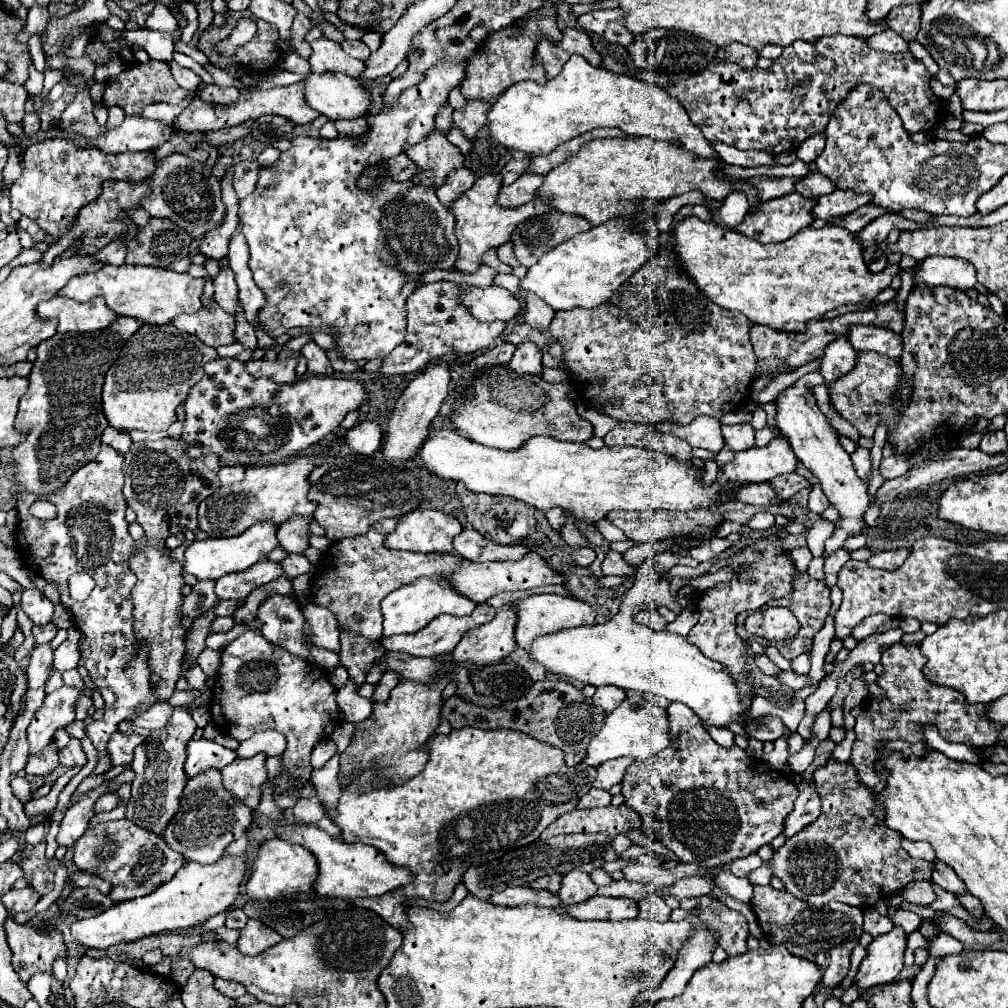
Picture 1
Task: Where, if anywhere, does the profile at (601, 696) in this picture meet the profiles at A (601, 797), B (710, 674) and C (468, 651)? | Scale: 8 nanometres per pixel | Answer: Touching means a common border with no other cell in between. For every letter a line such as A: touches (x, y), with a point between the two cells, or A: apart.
A: apart
B: touches (614, 685)
C: apart

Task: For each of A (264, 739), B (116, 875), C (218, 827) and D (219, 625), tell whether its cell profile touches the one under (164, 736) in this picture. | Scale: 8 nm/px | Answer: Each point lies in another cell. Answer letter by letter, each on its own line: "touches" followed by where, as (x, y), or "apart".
A: apart
B: touches (143, 827)
C: touches (177, 810)
D: apart

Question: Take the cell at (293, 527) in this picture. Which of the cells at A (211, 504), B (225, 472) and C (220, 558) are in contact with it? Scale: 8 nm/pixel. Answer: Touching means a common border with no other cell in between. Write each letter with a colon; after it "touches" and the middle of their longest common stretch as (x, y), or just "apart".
A: touches (294, 516)
B: apart
C: touches (277, 536)

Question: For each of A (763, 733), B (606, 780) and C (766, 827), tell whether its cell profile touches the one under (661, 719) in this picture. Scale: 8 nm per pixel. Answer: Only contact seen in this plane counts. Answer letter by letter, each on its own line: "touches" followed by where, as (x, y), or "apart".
A: apart
B: touches (617, 758)
C: touches (667, 746)

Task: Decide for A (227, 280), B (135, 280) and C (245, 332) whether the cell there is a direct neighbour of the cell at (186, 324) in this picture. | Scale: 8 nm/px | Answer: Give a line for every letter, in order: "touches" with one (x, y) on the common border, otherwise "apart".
A: touches (225, 310)
B: touches (186, 312)
C: touches (234, 330)

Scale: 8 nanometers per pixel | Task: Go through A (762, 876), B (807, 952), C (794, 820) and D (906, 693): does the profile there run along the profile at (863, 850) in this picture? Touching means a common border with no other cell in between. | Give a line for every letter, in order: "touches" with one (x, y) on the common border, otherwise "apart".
A: touches (769, 868)
B: touches (824, 903)
C: touches (820, 810)
D: touches (857, 777)

